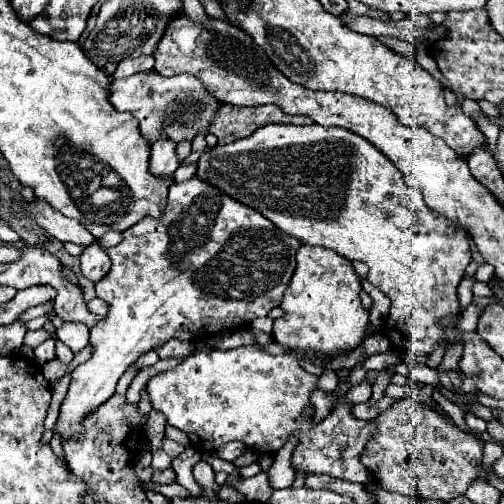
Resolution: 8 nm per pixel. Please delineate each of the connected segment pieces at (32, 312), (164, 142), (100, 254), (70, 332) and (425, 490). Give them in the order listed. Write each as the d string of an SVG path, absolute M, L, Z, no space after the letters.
M51 300L47 303L29 308L26 310L26 312L19 316L18 320L24 320L24 322L28 322L34 318L46 315L54 309L54 302L54 300Z
M162 138L152 144L150 166L148 166L150 174L158 178L170 178L174 174L174 170L180 166L180 160L176 158L174 148L176 148L174 142L170 142L168 138Z
M94 240L82 250L80 268L82 268L82 274L92 282L98 282L98 278L102 278L102 274L110 270L110 258L106 254L106 248L102 248L98 240Z
M64 324L56 330L56 336L60 342L70 346L72 352L80 352L88 344L88 328L84 324Z
M400 398L372 422L376 424L376 432L366 442L360 458L384 490L412 498L418 494L420 498L448 502L464 494L468 482L478 478L478 462L482 462L484 440L470 434L470 429L486 431L487 423L482 418L466 414L464 422L468 430L460 430L450 416L436 412L414 398Z

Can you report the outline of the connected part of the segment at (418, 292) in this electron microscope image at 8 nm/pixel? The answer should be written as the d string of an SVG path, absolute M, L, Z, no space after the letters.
M266 124L248 138L206 150L196 166L196 176L200 180L212 184L240 204L254 208L274 222L278 230L304 244L324 246L348 260L362 260L368 264L368 280L392 300L386 334L398 352L432 354L434 344L442 338L440 318L458 316L456 288L470 262L466 230L434 214L434 210L424 204L422 192L406 186L402 172L366 138L344 128L326 128L320 124Z

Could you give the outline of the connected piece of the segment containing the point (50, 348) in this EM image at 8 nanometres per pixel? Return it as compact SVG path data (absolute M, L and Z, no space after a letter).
M46 340L46 342L42 342L36 350L34 350L34 356L36 356L36 362L40 362L40 364L44 364L44 362L48 362L48 360L54 360L56 356L54 356L54 340Z

